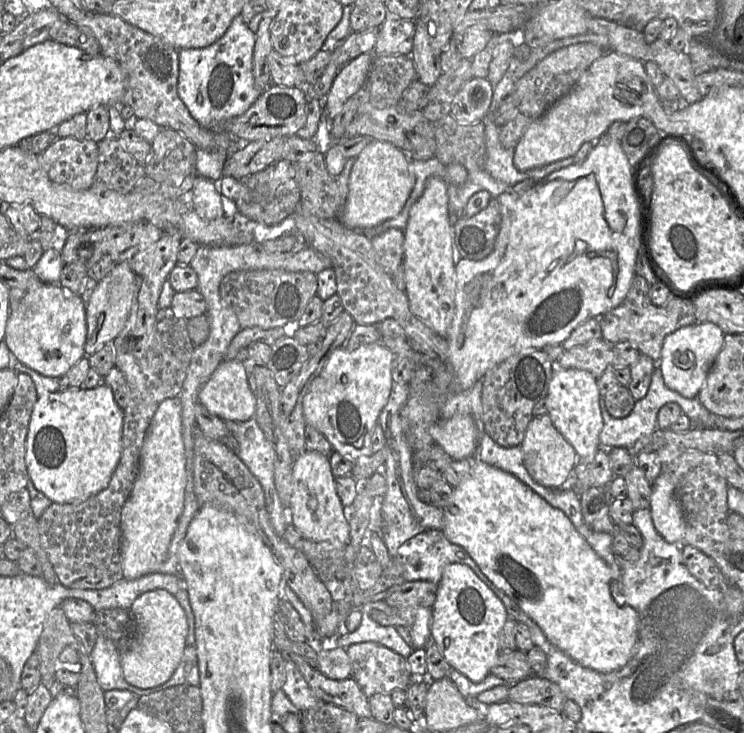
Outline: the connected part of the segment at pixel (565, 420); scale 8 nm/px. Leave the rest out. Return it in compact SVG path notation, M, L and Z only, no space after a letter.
M555 363L555 371L544 401L547 415L576 451L577 461L582 464L591 463L597 451L602 448L599 437L603 428L603 418L597 378L586 370L556 368Z

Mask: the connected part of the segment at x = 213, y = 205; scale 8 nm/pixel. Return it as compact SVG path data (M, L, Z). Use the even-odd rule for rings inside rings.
M202 177L191 189L191 208L208 220L224 217L222 195L216 181Z

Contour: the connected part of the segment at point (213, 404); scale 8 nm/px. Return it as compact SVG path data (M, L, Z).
M241 357L224 360L201 388L199 402L224 421L254 418L257 400L249 385L245 361Z

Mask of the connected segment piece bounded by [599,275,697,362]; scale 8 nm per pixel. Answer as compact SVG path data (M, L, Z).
M634 275L623 302L607 313L599 316L602 339L611 344L629 341L635 343L640 352L655 362L661 357L664 339L674 331L696 321L693 302L669 298L663 306L655 306L650 299L651 285L642 276Z

